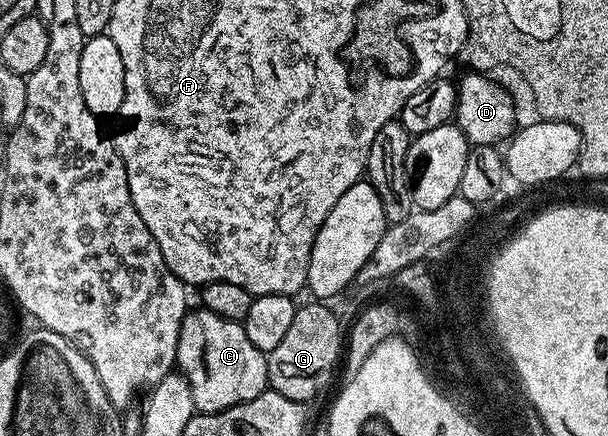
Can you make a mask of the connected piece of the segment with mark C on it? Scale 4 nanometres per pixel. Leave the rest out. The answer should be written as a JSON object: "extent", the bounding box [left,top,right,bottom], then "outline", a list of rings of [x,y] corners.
{"extent":[176,309,268,413],"outline":[[[203,309],[189,310],[176,350],[179,374],[188,378],[197,412],[215,413],[258,397],[268,387],[268,356],[246,337],[243,323],[226,321]]]}

